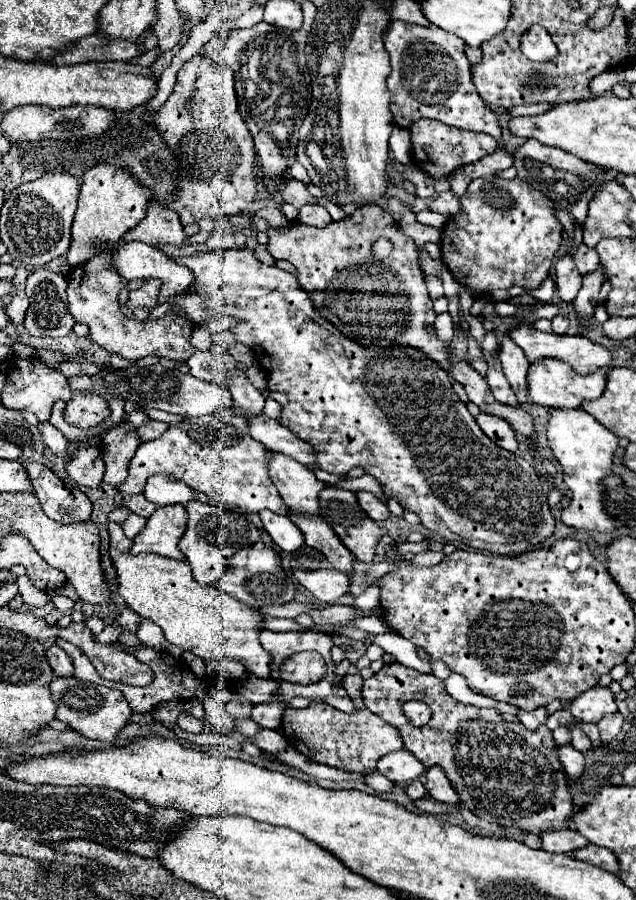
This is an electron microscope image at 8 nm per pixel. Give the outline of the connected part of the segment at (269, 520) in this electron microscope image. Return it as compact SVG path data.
M261 511L261 521L263 521L265 531L275 541L275 545L279 545L283 551L291 553L291 551L299 549L305 543L303 533L291 523L289 517L275 515L271 511Z

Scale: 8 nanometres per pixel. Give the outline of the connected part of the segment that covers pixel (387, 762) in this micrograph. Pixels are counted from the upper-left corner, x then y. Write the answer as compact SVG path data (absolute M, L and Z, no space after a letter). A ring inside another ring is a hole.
M407 749L393 751L381 757L377 763L377 769L395 785L399 783L407 785L425 773L425 767L421 765L421 761L417 761L417 757L413 757Z

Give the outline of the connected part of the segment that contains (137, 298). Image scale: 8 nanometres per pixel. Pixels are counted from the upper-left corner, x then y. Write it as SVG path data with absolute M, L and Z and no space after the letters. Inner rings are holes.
M145 279L139 289L129 291L129 301L127 301L129 311L133 311L135 307L143 307L149 311L153 307L157 307L159 305L159 289L161 289L159 279Z

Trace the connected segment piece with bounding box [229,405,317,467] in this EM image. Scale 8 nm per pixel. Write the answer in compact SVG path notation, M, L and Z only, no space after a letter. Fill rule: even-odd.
M231 405L229 409L247 421L249 435L255 441L263 443L269 451L285 453L307 467L317 467L313 449L309 449L309 445L305 445L301 439L297 439L297 435L289 433L289 429L285 429L277 419L269 419L263 413L261 415L247 415L247 411L241 409L239 405Z

